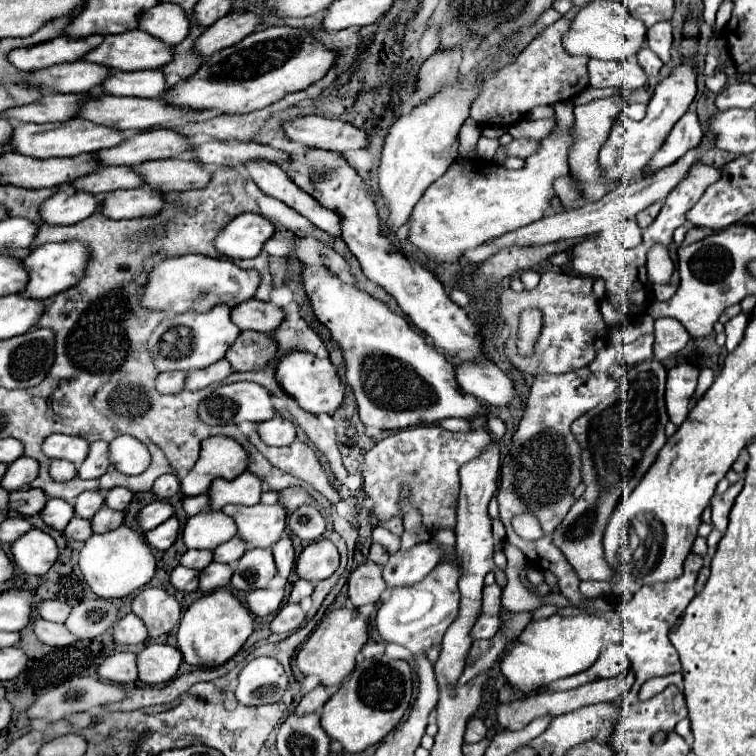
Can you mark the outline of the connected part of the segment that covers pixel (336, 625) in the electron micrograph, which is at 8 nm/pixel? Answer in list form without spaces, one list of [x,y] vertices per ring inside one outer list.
[[[340,607],[330,611],[318,625],[318,629],[308,637],[296,657],[296,665],[304,675],[318,675],[322,685],[342,683],[346,675],[352,673],[356,665],[356,655],[368,639],[368,619],[358,613],[356,607]]]

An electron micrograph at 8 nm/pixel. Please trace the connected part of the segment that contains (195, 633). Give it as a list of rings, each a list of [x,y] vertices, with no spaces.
[[[218,589],[196,599],[180,619],[178,627],[178,649],[184,655],[184,661],[194,667],[218,667],[232,659],[246,639],[254,631],[254,617],[248,607],[242,605],[230,591]]]

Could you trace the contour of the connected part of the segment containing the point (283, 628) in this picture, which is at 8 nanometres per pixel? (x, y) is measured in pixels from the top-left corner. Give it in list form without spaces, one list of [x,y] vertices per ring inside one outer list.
[[[286,603],[278,611],[278,615],[272,619],[270,627],[272,627],[272,633],[292,633],[292,631],[300,629],[304,619],[306,619],[306,613],[300,609],[300,605]]]

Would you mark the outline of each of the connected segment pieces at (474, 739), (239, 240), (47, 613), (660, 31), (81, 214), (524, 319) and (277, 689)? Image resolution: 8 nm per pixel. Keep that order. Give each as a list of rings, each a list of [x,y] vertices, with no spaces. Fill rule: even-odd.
[[[472,717],[466,725],[464,731],[464,743],[478,743],[480,739],[484,739],[488,733],[488,729],[484,724],[484,720],[478,717]]]
[[[258,213],[234,217],[214,239],[216,249],[230,259],[250,259],[262,253],[264,243],[274,235],[274,225]]]
[[[42,601],[38,605],[40,617],[46,621],[54,621],[54,623],[64,623],[68,619],[70,611],[72,611],[72,607],[62,601]]]
[[[670,21],[656,23],[654,27],[650,27],[648,33],[646,33],[646,43],[664,63],[668,63],[670,61],[670,47],[672,47],[672,27],[670,27]]]
[[[74,187],[58,189],[40,207],[40,215],[50,225],[74,225],[86,217],[100,211],[102,199],[86,191],[76,191]]]
[[[528,309],[520,315],[520,335],[518,335],[518,351],[520,355],[530,355],[532,345],[540,333],[542,315],[536,309]]]
[[[272,657],[252,659],[238,675],[236,699],[242,705],[266,705],[282,699],[288,677],[282,665]]]

